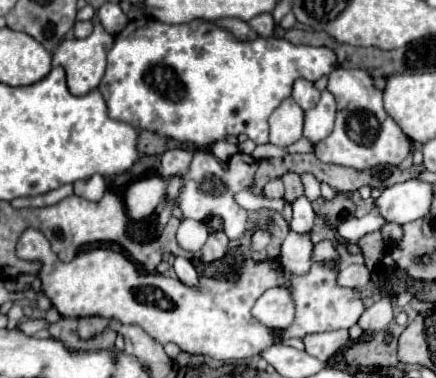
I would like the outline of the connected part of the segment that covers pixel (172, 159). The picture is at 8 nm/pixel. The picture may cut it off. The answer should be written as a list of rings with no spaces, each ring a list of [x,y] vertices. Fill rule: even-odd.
[[[169,149],[163,153],[161,157],[161,175],[165,179],[173,179],[173,177],[181,177],[187,173],[189,165],[191,165],[193,153],[187,149]]]

